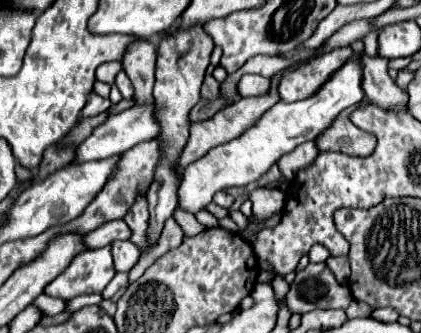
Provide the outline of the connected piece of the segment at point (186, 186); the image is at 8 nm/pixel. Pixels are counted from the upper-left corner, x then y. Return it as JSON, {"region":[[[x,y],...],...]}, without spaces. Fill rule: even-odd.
{"region":[[[348,60],[334,76],[328,80],[320,92],[316,92],[312,98],[298,100],[298,102],[278,102],[272,106],[248,132],[238,136],[236,140],[230,140],[222,146],[212,148],[204,158],[190,164],[184,174],[182,182],[178,186],[178,206],[186,212],[198,212],[206,208],[212,202],[212,196],[220,190],[232,188],[232,186],[246,186],[250,182],[256,182],[264,172],[270,170],[272,164],[276,164],[284,154],[292,152],[296,146],[316,140],[334,118],[348,106],[358,104],[364,100],[362,92],[362,74],[360,64],[356,60]]]}

